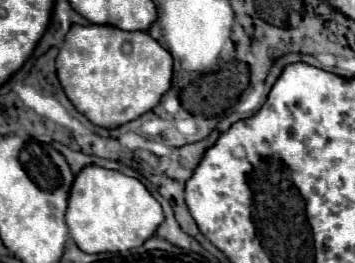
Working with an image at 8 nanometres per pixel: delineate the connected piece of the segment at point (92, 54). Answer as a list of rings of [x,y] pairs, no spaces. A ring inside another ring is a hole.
[[[99,24],[71,26],[71,30],[65,36],[65,44],[57,56],[57,76],[67,98],[93,124],[103,128],[117,128],[155,108],[161,96],[171,86],[171,74],[173,74],[173,58],[157,40],[153,40],[147,32],[125,32],[115,26],[99,26]]]

